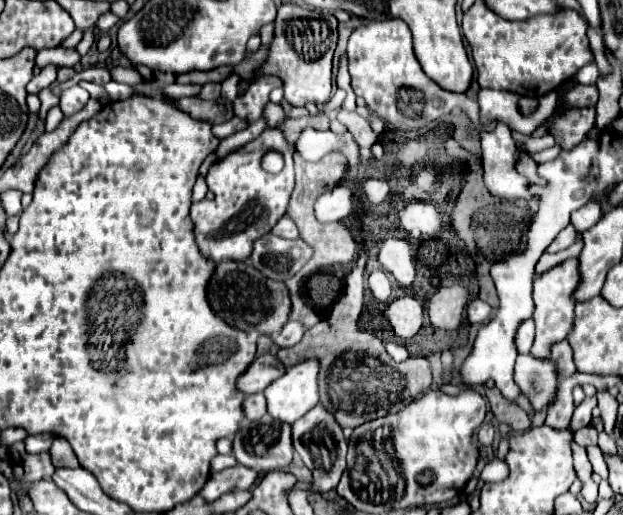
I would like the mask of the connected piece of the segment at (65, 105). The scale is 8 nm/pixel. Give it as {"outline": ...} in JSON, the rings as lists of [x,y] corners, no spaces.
{"outline":[[[80,86],[66,88],[60,94],[60,110],[64,112],[64,116],[72,116],[78,110],[82,110],[82,106],[88,102],[88,98],[90,98],[90,94]]]}

